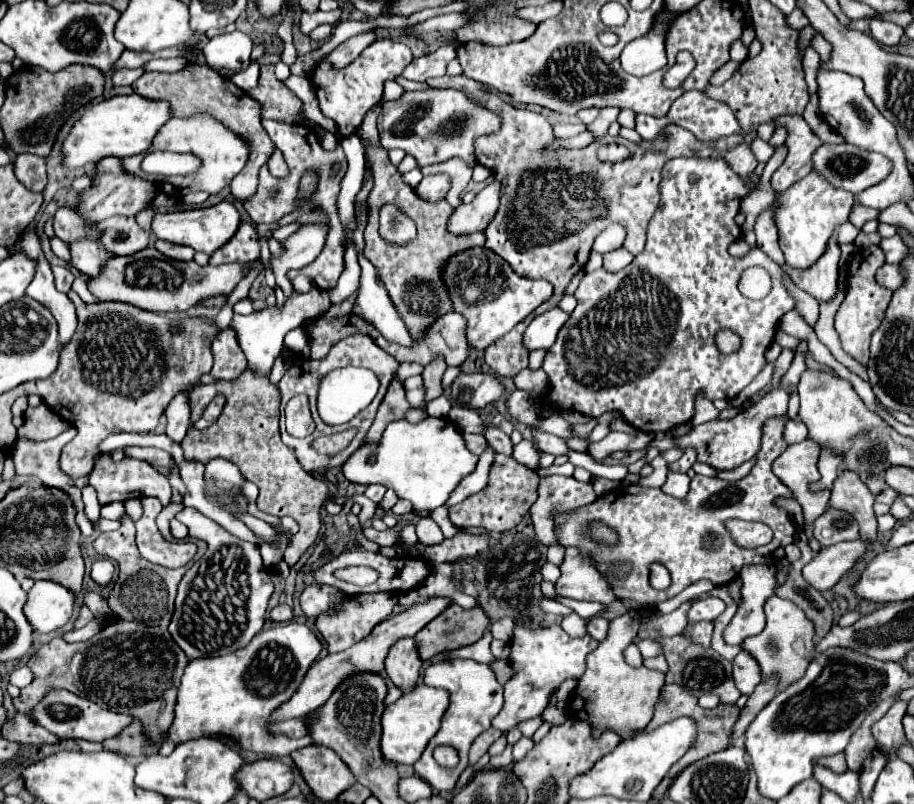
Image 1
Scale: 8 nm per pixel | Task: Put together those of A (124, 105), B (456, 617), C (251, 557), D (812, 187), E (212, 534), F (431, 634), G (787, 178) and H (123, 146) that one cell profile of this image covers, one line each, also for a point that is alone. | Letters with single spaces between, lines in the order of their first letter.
A H
B F
C E
D
G

